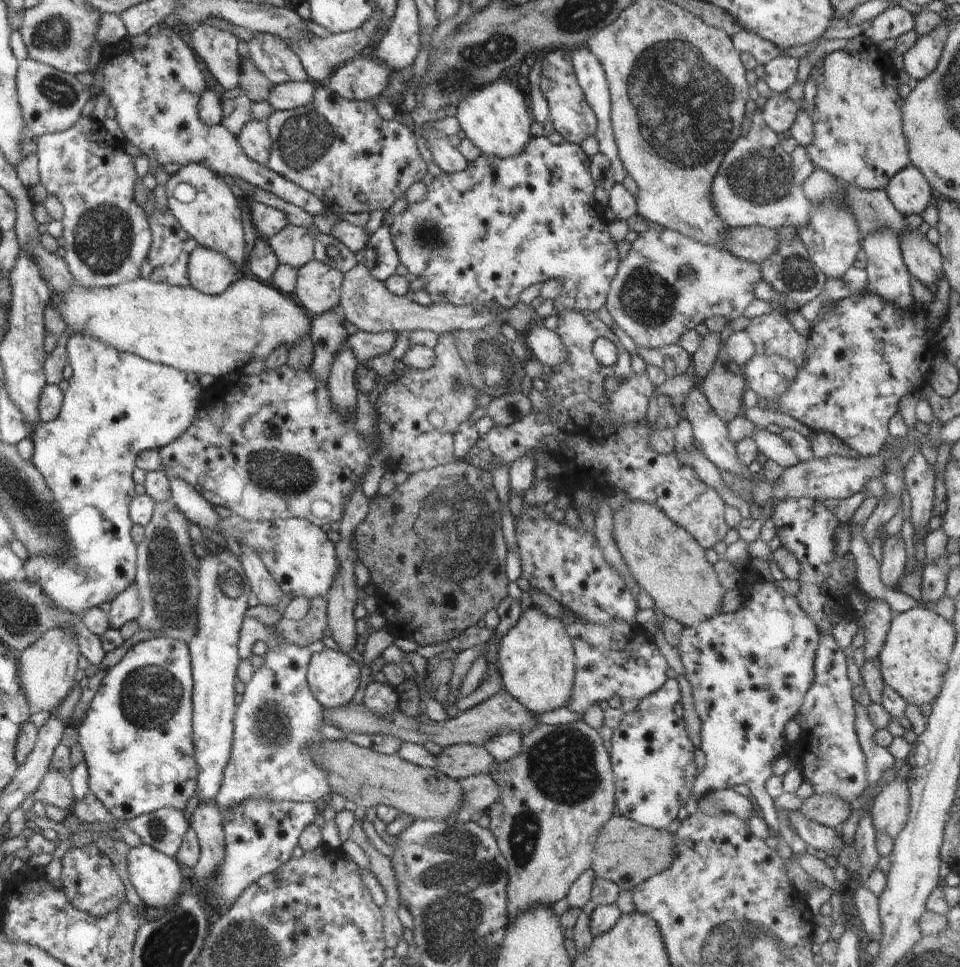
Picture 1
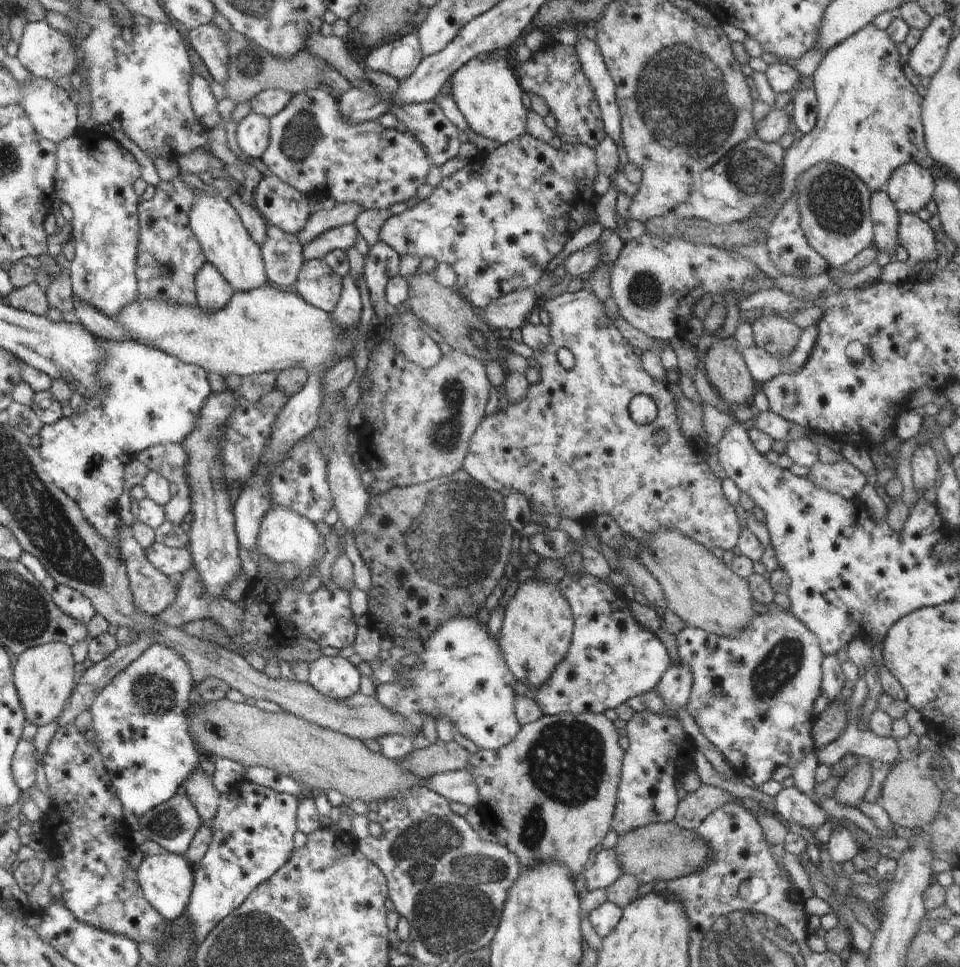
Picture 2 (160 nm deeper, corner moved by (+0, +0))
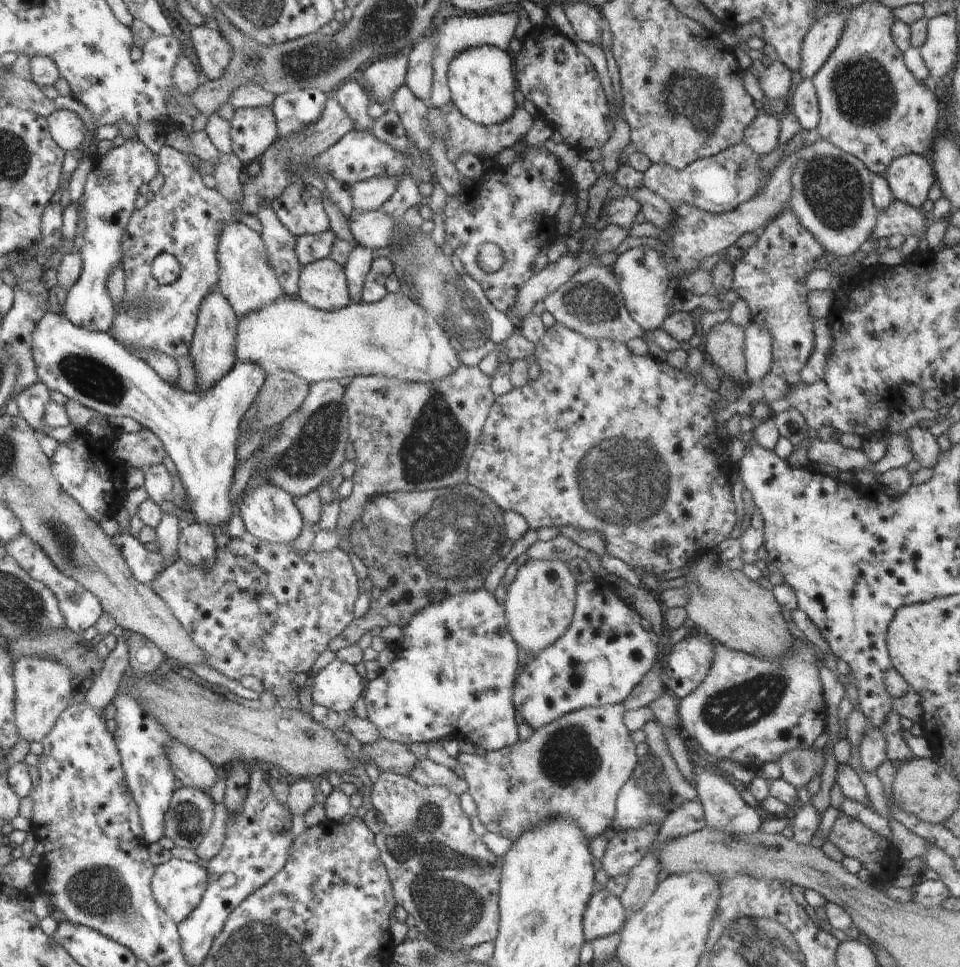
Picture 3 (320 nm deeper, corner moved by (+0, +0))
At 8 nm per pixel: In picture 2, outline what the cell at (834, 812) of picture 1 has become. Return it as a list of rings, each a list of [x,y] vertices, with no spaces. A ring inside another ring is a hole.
[[[858,756],[856,766],[852,766],[847,774],[840,778],[836,786],[836,794],[832,796],[840,804],[858,809],[872,782],[872,762],[866,756]]]

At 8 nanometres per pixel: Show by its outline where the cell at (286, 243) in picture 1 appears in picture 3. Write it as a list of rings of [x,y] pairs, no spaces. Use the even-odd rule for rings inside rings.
[[[384,176],[384,178],[370,178],[360,181],[348,189],[352,200],[352,210],[356,212],[372,212],[382,210],[382,205],[399,186],[398,178]]]

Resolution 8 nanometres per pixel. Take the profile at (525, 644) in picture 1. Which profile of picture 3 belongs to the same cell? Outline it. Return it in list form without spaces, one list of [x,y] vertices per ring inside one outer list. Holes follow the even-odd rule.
[[[530,560],[515,573],[515,579],[509,583],[507,598],[504,604],[504,614],[508,623],[508,634],[516,642],[516,648],[527,652],[527,658],[542,654],[544,648],[554,646],[561,636],[566,634],[572,624],[574,605],[576,602],[576,578],[562,560]]]

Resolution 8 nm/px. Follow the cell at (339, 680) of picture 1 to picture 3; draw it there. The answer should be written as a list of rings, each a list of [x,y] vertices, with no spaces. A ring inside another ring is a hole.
[[[339,659],[319,670],[312,682],[312,698],[341,716],[353,712],[356,700],[363,696],[363,679],[356,667]]]

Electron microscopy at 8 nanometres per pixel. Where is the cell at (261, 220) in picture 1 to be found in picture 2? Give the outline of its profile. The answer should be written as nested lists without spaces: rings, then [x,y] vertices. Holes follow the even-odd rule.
[[[275,175],[265,176],[255,188],[252,205],[267,224],[272,224],[288,234],[300,232],[306,226],[310,212],[310,203],[314,198],[298,192]]]

